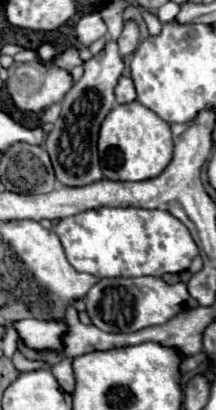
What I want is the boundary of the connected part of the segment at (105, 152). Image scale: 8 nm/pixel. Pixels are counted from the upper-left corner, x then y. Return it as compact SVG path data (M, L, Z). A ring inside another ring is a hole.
M129 102L115 106L101 124L99 130L99 156L103 174L109 180L149 180L159 176L173 156L173 140L169 124L163 122L155 112L147 110L141 102Z

